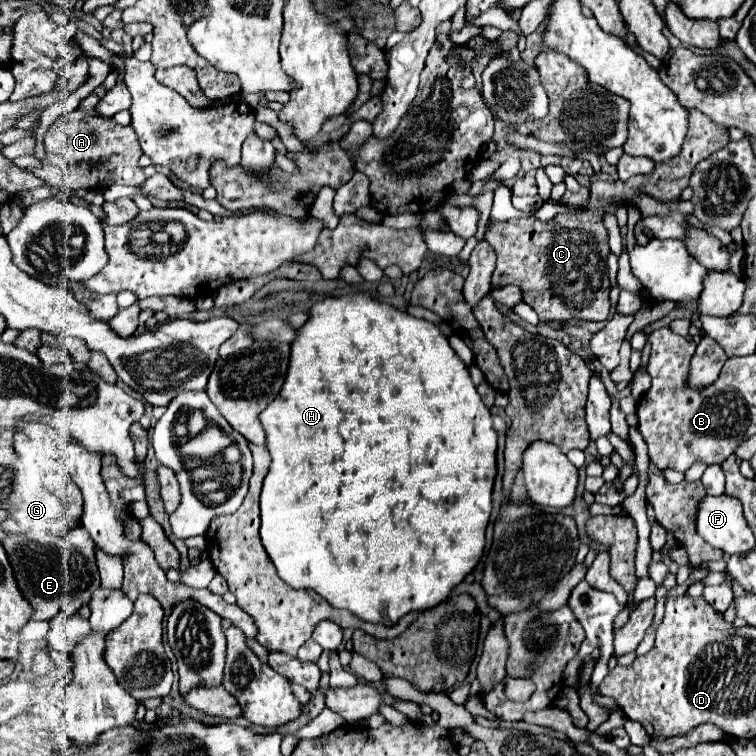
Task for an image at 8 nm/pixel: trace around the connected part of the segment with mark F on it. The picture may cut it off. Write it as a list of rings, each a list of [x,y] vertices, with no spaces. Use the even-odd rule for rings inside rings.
[[[707,494],[703,500],[699,500],[697,532],[713,548],[727,554],[743,554],[755,548],[755,538],[745,524],[741,502],[727,494]]]

